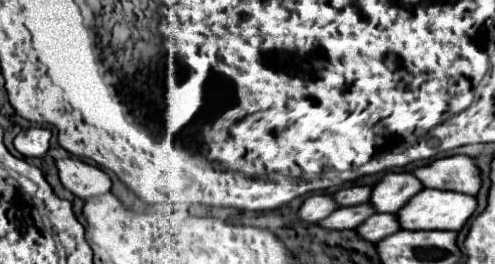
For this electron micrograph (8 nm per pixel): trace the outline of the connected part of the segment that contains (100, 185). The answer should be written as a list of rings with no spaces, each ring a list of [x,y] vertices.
[[[79,158],[57,160],[61,184],[71,190],[77,198],[101,196],[111,190],[111,178],[97,166],[91,166]]]

